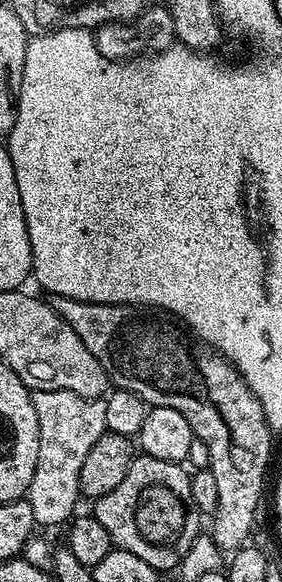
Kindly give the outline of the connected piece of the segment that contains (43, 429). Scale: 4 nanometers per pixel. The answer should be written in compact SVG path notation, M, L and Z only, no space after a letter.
M31 391L33 409L37 409L37 425L39 426L39 448L37 449L37 469L33 473L33 481L29 485L25 498L33 505L33 517L36 524L40 519L60 519L66 524L76 510L75 502L80 502L79 474L81 464L93 449L97 437L107 431L105 425L105 402L102 398L86 399L77 393L68 391Z

